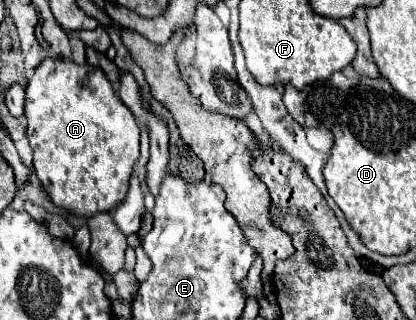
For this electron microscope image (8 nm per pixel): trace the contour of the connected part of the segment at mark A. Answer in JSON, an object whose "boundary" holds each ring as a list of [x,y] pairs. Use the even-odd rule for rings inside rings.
{"boundary":[[[44,60],[28,80],[24,114],[28,122],[28,140],[34,150],[36,176],[56,206],[74,216],[92,218],[112,210],[126,198],[130,176],[140,156],[140,128],[100,68],[90,64],[80,66],[72,60]]]}

